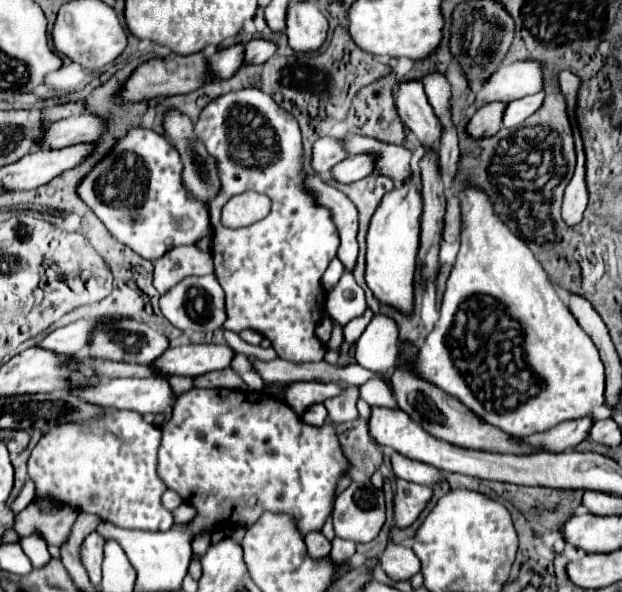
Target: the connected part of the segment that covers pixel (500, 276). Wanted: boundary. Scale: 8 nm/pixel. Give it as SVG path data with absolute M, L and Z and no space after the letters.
M469 187L463 197L463 231L457 263L449 275L441 317L411 359L411 373L457 397L483 421L515 437L549 431L571 417L585 417L605 403L605 373L591 337L583 335L577 319L549 281L529 247L507 231L487 197Z

